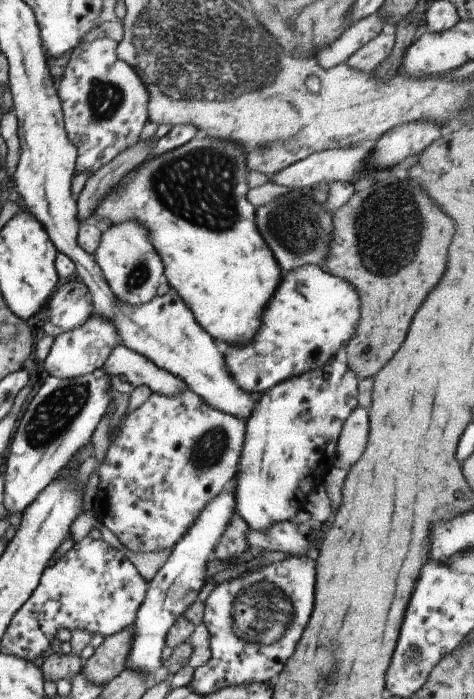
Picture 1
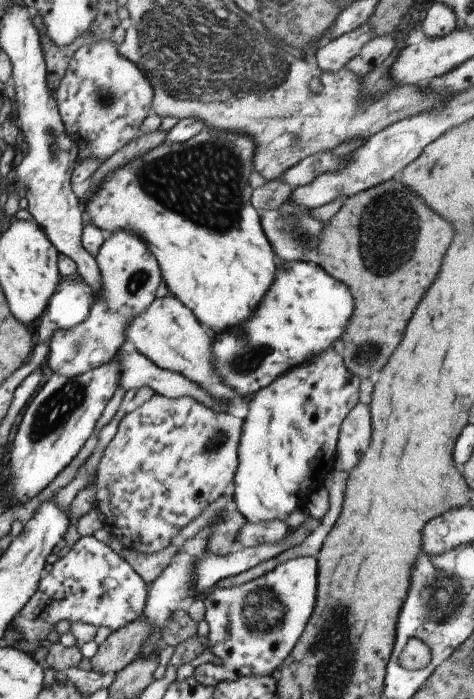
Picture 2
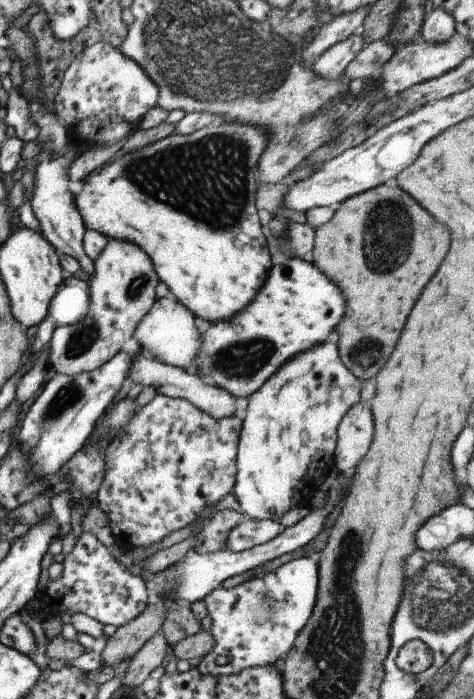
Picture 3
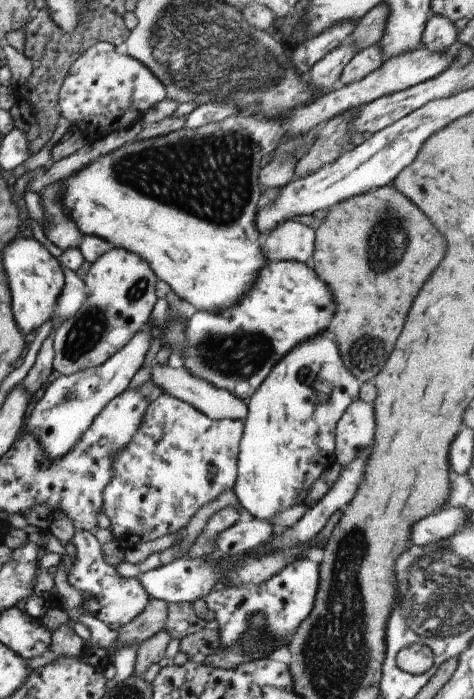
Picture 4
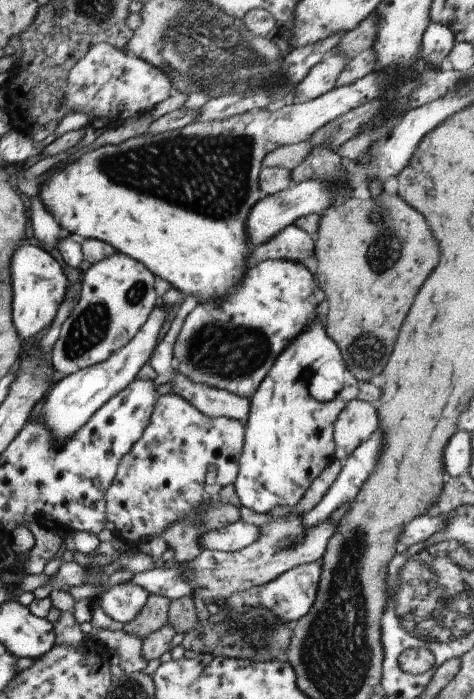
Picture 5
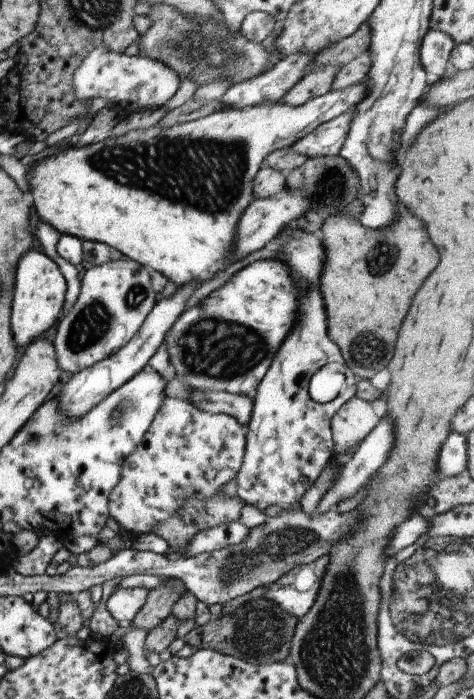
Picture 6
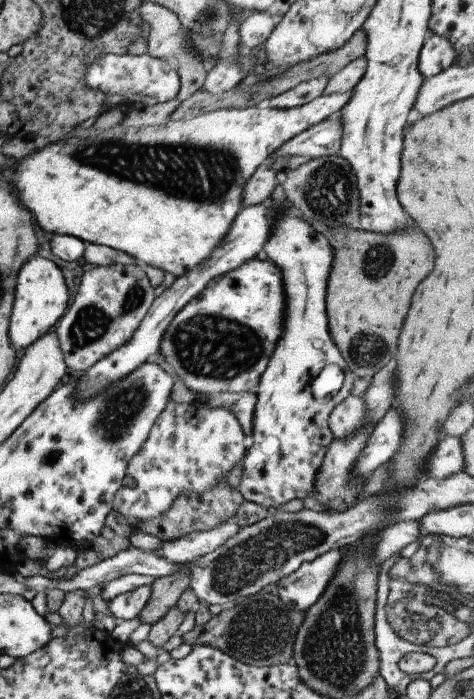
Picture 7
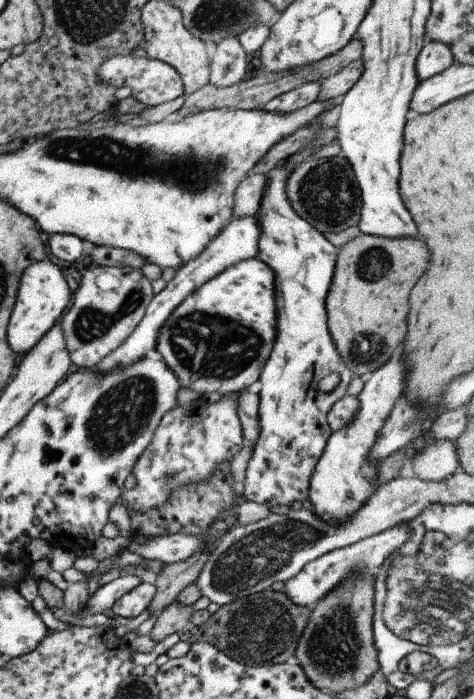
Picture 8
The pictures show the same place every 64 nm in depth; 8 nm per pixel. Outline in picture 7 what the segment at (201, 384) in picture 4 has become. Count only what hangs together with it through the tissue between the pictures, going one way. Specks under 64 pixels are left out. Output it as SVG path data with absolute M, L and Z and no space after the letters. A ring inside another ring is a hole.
M242 391L239 393L220 393L219 395L210 396L210 407L229 408L234 416L239 420L245 435L253 434L253 424L255 415L255 406L257 396L250 391Z

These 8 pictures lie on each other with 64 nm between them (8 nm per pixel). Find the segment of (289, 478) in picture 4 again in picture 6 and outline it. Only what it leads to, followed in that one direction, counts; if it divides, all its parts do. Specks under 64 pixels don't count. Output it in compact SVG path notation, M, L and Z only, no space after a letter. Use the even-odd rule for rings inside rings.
M296 224L281 233L280 254L290 266L296 288L300 288L298 322L276 352L272 364L252 400L242 467L237 475L238 498L264 512L269 506L290 507L299 502L322 470L331 464L335 445L331 430L334 414L355 397L358 380L348 372L346 384L335 400L318 403L309 396L309 383L324 365L343 360L340 348L328 336L327 315L318 284L326 260L319 233L309 234Z

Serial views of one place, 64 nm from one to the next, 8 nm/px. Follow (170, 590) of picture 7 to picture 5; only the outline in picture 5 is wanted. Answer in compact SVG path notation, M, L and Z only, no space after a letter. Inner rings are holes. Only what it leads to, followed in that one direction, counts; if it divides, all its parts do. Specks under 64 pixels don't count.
M150 595L146 605L131 622L124 624L124 631L142 640L146 639L152 632L160 630L168 623L168 612L170 601L164 596Z

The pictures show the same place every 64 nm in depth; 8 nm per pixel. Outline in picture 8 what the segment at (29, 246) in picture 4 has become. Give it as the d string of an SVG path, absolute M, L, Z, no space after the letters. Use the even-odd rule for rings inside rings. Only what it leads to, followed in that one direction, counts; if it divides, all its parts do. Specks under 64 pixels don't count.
M52 261L31 264L20 279L15 307L7 326L7 341L14 354L26 355L39 340L61 320L64 310L70 304L70 289L60 267Z

